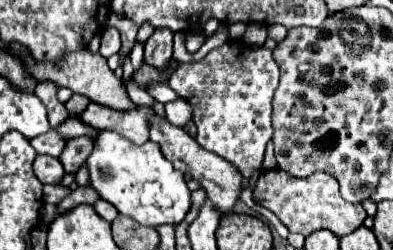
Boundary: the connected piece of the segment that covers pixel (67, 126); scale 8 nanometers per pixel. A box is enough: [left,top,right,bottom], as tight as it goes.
[57,118,99,140]

